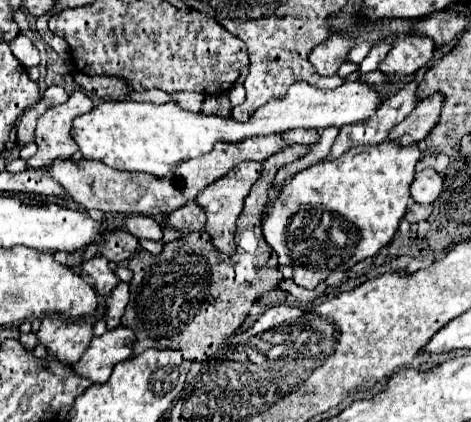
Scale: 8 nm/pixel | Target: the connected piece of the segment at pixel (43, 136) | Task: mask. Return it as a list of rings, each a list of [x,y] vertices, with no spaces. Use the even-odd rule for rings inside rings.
[[[82,91],[72,93],[66,103],[56,105],[54,109],[48,109],[38,119],[38,125],[36,125],[38,153],[30,157],[26,165],[30,169],[46,169],[56,159],[70,159],[78,151],[78,145],[70,137],[72,121],[74,117],[80,117],[92,109],[94,109],[92,99]]]

